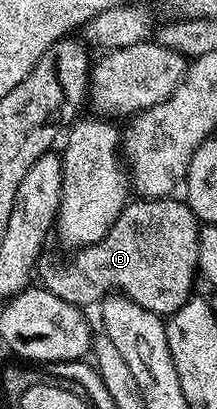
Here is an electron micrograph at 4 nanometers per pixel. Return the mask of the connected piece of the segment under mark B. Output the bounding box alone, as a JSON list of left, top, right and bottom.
[36,196,200,316]

